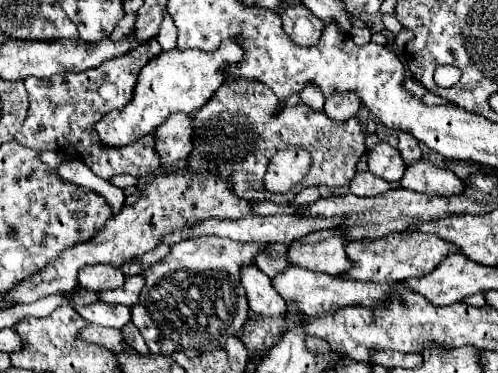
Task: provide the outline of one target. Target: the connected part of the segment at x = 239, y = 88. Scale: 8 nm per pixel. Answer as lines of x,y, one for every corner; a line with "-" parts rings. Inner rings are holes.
232,81
222,85
210,101
194,115
194,135
192,153
186,161
186,169
194,173
210,173
214,177
224,177
230,189
242,199
256,199
264,195
277,204
288,204
300,189
310,185
328,187
348,187
356,175
356,163
364,155
364,133
356,119
344,123
330,121
326,113
312,111
304,103
296,107
286,107
272,95
272,89
260,85
258,81
-
286,147
302,147
310,151
312,165
308,175
294,185
285,195
270,195
264,189
264,175
274,153

